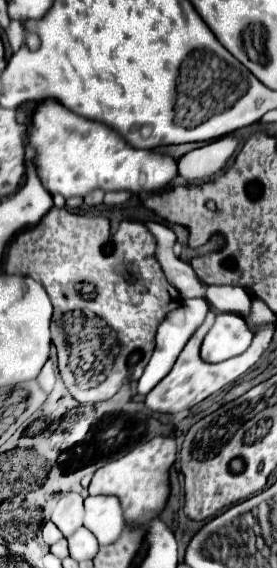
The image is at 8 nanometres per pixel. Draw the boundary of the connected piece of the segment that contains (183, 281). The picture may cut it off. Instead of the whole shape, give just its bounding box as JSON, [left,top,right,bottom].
[148,221,206,299]

